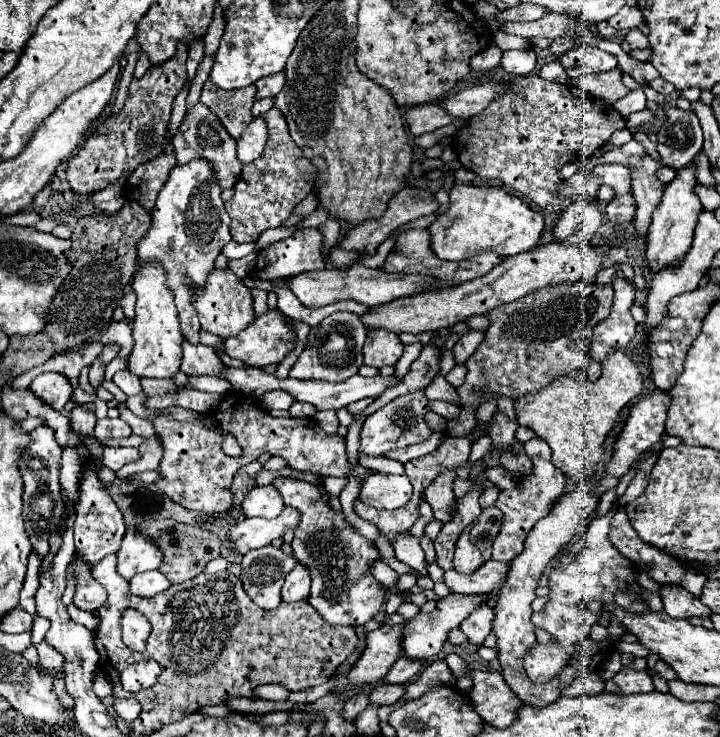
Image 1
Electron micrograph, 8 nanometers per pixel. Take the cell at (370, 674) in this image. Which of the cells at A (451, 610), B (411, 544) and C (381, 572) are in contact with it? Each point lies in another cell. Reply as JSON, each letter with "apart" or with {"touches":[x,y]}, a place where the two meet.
{"A":{"touches":[401,640]},"B":"apart","C":"apart"}

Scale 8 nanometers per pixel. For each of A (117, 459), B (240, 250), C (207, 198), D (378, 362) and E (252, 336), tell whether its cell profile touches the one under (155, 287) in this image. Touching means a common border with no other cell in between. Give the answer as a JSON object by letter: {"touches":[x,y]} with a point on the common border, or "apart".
{"A":"apart","B":"apart","C":{"touches":[171,291]},"D":"apart","E":"apart"}

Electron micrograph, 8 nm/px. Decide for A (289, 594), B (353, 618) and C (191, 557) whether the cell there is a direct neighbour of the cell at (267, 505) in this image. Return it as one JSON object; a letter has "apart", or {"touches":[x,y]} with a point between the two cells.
{"A":"apart","B":{"touches":[278,494]},"C":"apart"}

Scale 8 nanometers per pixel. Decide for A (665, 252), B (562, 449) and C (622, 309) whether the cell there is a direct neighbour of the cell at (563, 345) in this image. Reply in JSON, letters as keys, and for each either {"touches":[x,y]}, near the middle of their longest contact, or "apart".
{"A":"apart","B":{"touches":[541,388]},"C":{"touches":[602,319]}}

